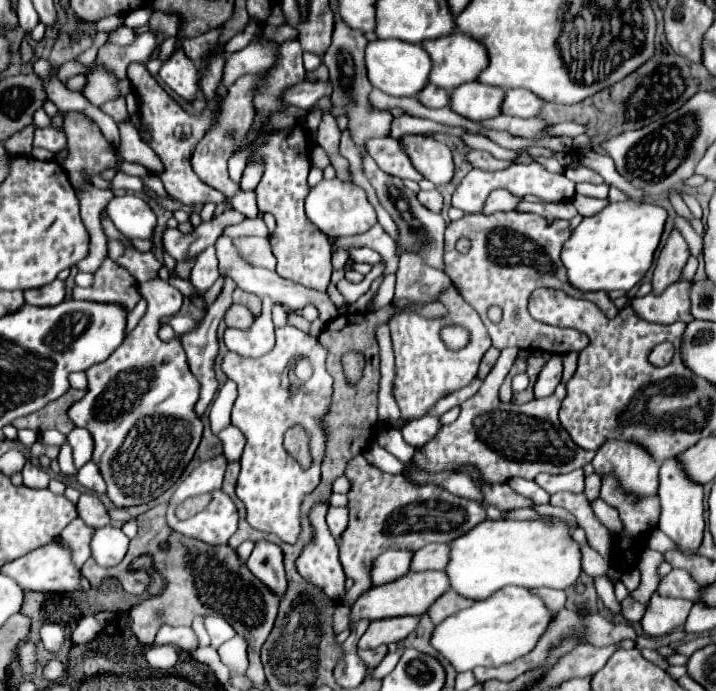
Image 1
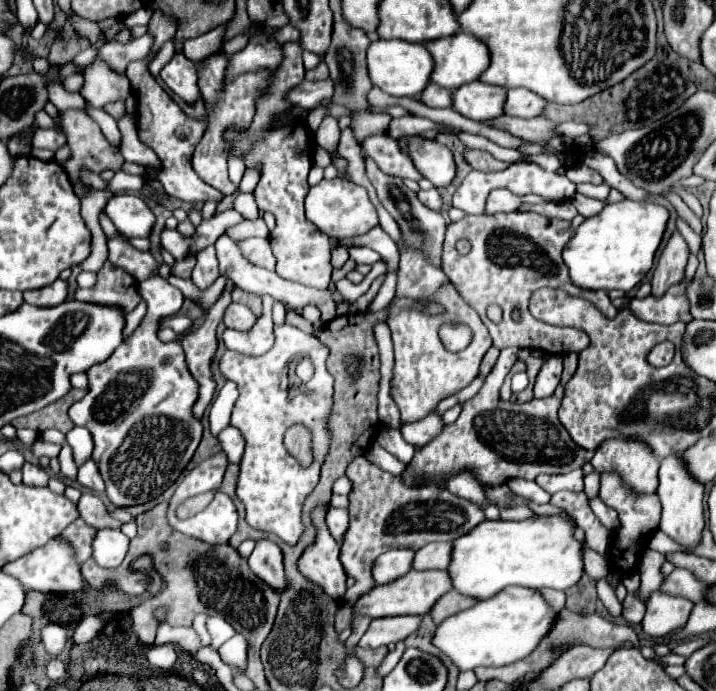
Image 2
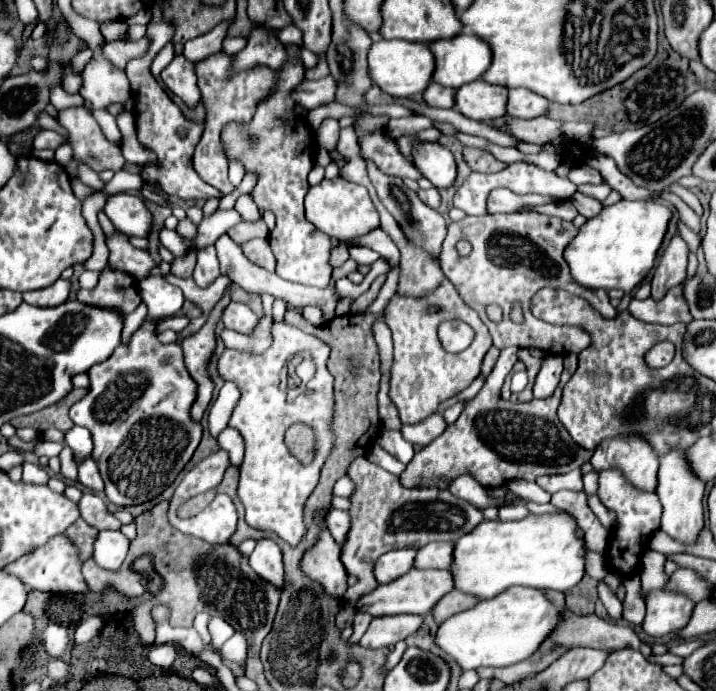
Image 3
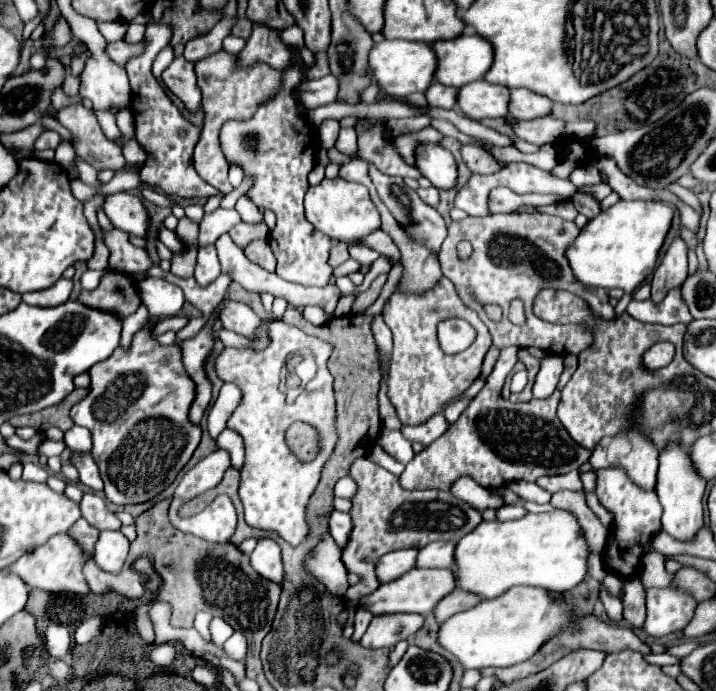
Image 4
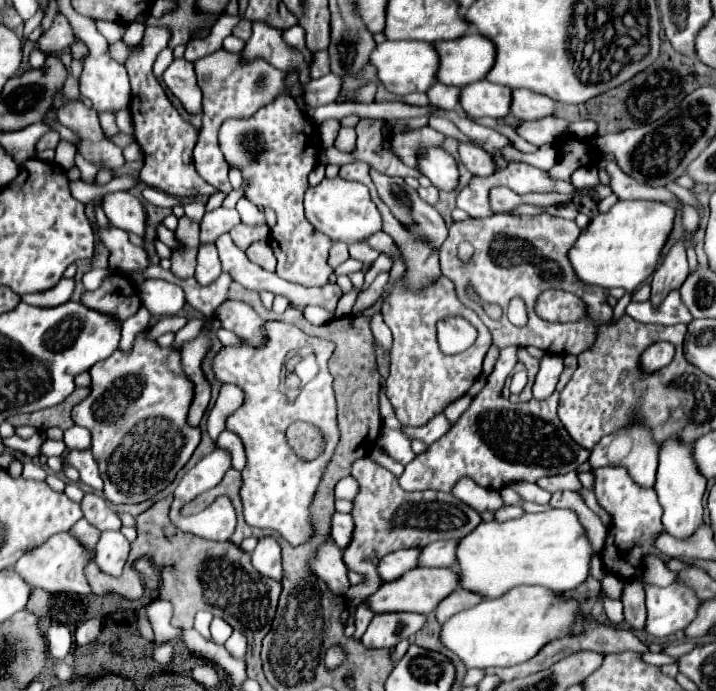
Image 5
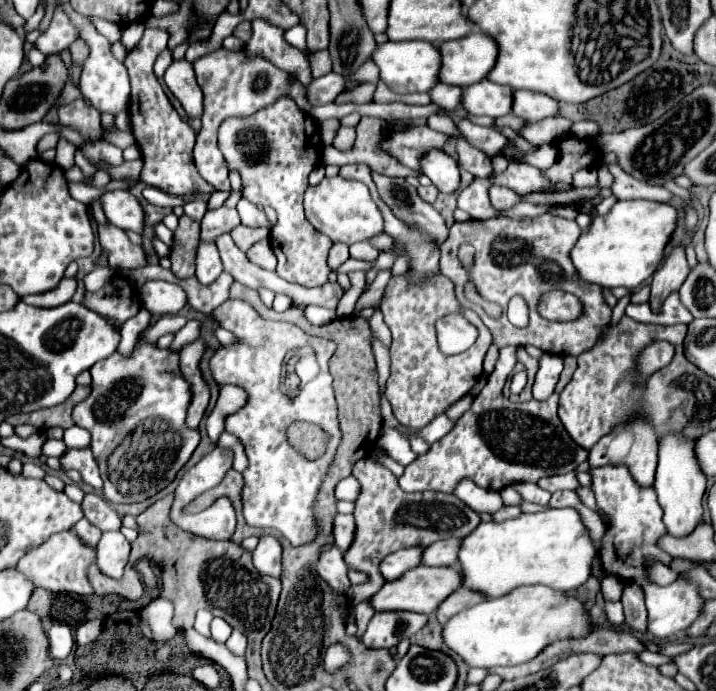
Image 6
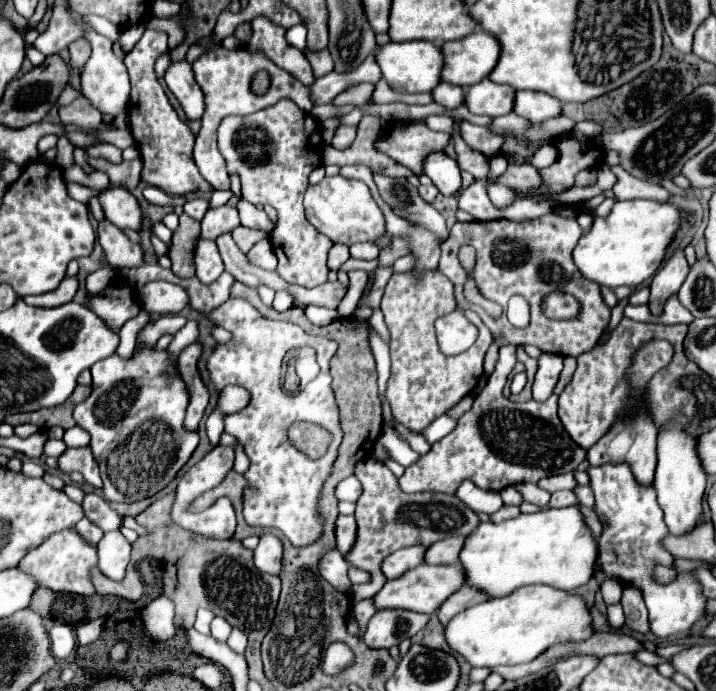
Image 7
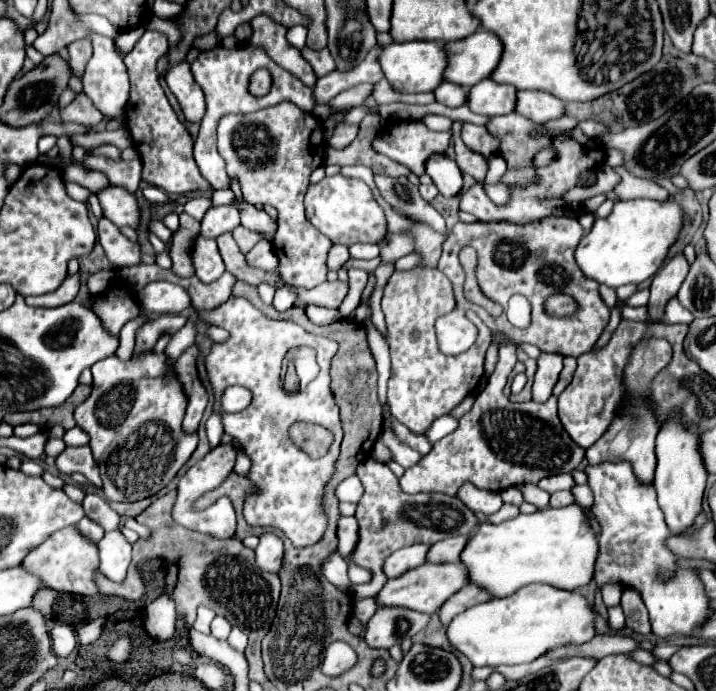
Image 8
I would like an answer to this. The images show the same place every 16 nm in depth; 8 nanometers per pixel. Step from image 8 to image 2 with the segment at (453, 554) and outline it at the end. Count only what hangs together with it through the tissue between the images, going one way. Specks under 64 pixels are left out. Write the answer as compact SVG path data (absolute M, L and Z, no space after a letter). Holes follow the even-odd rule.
M432 542L420 548L412 560L412 570L444 570L450 562L450 544Z

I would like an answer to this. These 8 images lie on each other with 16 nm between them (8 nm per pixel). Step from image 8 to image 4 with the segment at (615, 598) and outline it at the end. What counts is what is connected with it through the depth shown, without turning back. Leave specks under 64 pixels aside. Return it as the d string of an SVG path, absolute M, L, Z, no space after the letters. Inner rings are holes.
M608 572L602 583L609 593L616 597L619 596L619 592L623 588L623 580L612 572Z

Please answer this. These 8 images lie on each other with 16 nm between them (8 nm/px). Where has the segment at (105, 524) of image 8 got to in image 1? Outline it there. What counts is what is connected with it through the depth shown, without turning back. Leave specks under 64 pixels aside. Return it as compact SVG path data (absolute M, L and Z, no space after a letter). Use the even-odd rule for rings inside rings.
M82 494L76 504L76 510L78 510L78 518L82 518L92 528L100 528L104 524L114 524L114 526L121 528L125 524L125 522L110 520L104 504L94 494Z

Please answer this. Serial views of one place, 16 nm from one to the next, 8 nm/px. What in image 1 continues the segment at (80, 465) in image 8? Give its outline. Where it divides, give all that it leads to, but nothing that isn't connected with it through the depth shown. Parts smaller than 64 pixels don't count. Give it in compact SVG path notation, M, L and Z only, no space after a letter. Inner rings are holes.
M92 460L86 462L86 464L78 470L76 480L78 480L84 488L88 488L88 490L92 490L92 492L96 492L96 494L106 494L106 482L104 482L100 470L96 468L96 464L94 464Z

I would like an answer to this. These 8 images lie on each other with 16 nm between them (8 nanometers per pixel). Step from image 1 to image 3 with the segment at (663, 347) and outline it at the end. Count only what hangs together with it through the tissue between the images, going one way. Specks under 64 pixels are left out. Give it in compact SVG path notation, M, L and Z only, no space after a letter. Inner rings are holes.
M660 342L650 348L646 360L648 360L648 366L660 368L660 366L668 364L672 360L672 356L674 356L674 346L670 342Z

